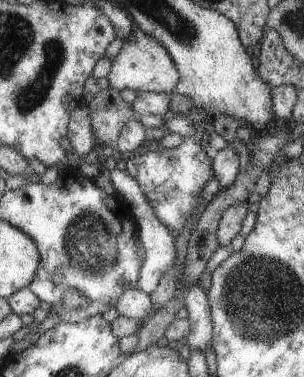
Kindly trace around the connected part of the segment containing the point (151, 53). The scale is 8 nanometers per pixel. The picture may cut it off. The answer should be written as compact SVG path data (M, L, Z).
M133 28L122 41L119 52L113 57L106 76L109 89L134 90L137 93L154 92L169 94L177 84L178 74L168 52L155 38L147 36L139 28Z

